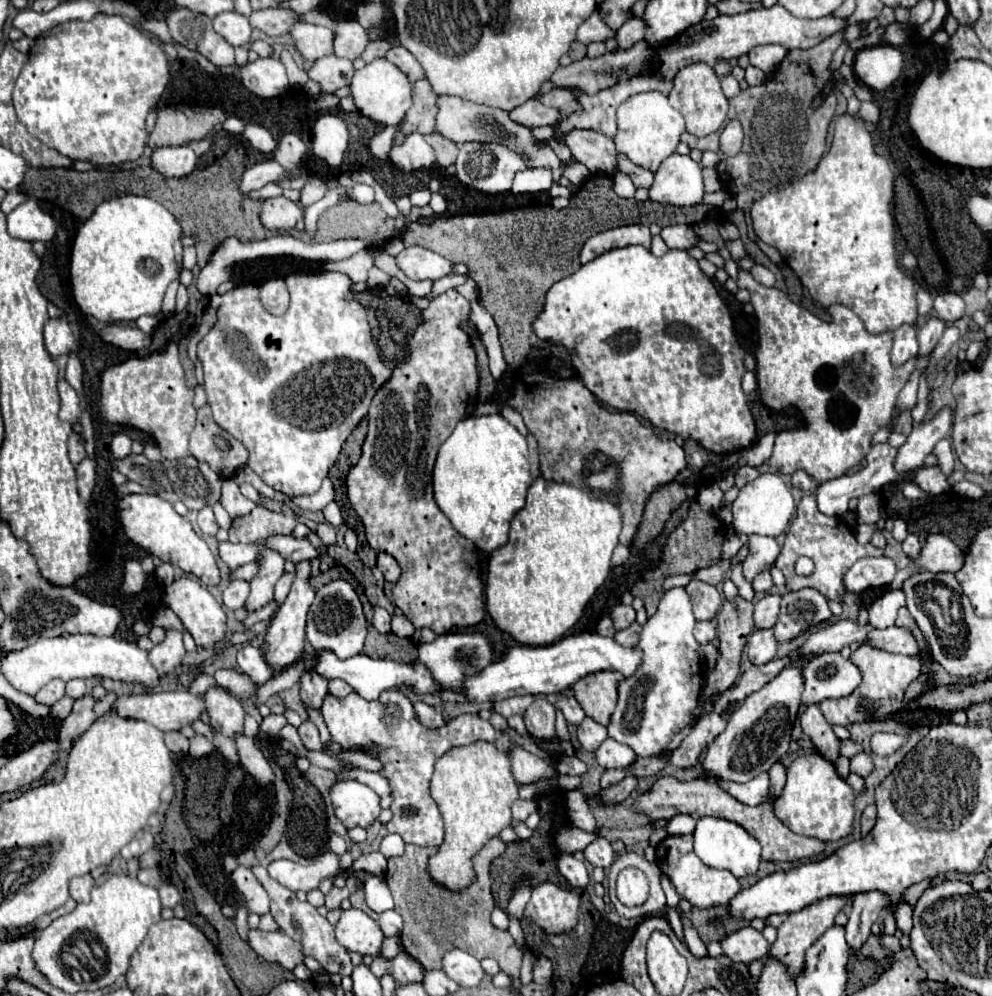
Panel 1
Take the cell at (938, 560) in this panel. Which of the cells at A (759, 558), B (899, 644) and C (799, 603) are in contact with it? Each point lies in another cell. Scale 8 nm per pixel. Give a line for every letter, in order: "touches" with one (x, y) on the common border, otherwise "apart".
A: apart
B: apart
C: apart

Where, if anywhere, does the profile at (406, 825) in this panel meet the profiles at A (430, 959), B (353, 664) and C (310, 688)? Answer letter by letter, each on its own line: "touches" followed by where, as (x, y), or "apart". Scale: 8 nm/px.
A: touches (422, 846)
B: touches (376, 698)
C: touches (323, 702)

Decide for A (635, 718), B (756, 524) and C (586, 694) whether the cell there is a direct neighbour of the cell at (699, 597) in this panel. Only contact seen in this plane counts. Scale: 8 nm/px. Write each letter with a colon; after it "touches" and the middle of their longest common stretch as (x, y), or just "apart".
A: touches (691, 603)
B: apart
C: apart

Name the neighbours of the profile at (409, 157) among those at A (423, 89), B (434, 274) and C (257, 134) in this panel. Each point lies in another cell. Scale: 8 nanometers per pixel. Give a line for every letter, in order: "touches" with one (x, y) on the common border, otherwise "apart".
A: touches (407, 137)
B: apart
C: apart

